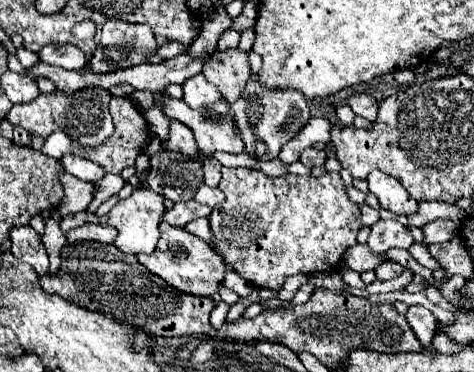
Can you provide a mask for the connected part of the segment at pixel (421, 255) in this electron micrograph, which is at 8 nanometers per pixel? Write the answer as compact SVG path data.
M413 243L411 247L409 247L409 255L417 261L417 263L421 263L423 267L429 267L431 271L435 271L435 269L439 269L441 265L429 255L429 251L427 251L427 247L425 245L421 245L421 243Z

